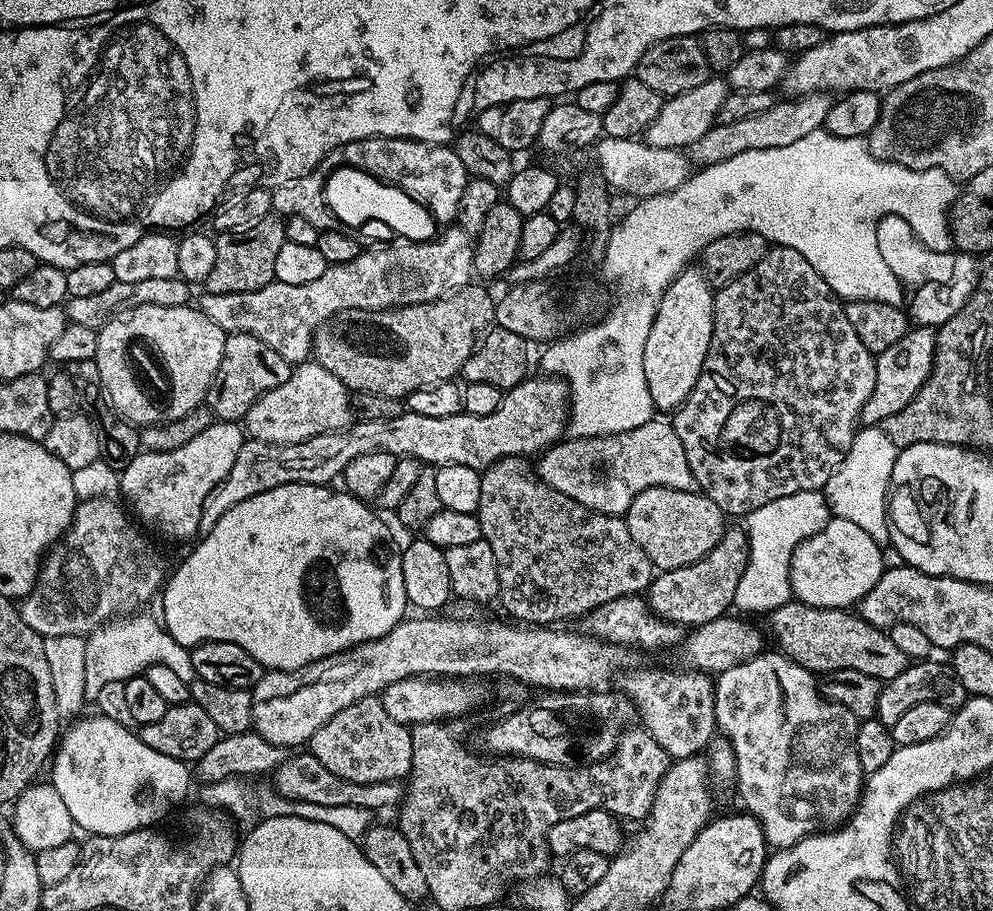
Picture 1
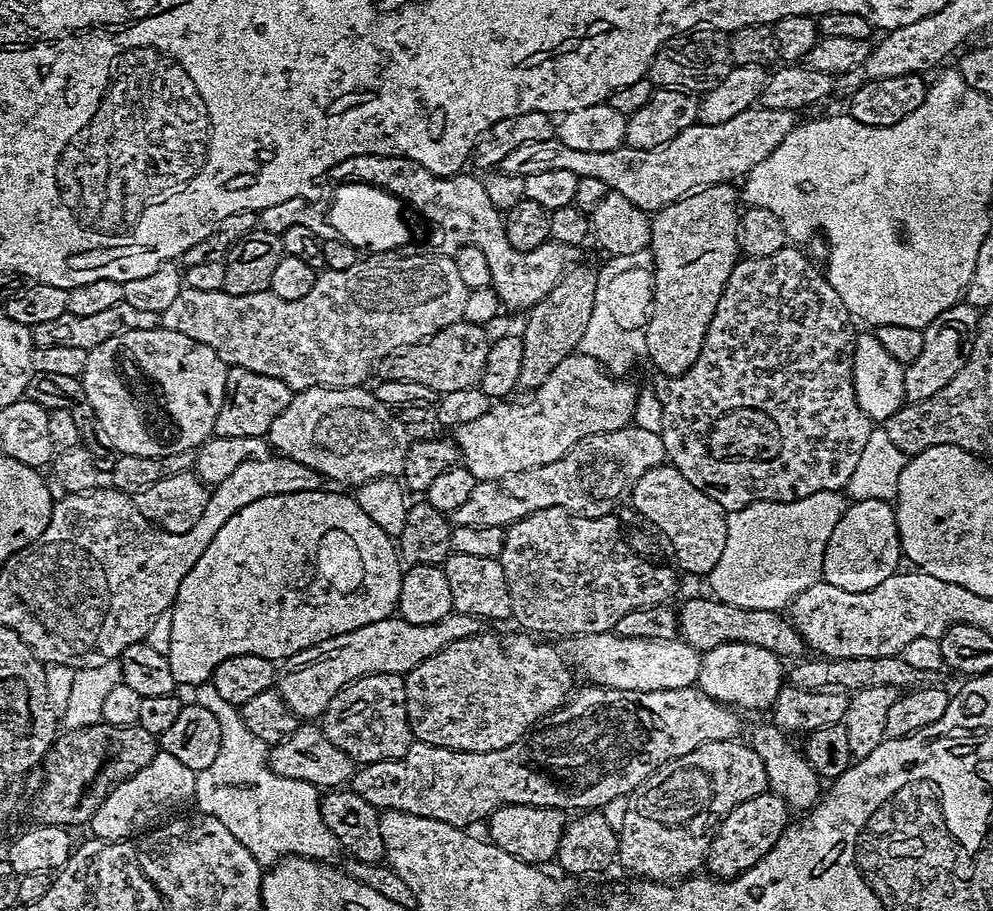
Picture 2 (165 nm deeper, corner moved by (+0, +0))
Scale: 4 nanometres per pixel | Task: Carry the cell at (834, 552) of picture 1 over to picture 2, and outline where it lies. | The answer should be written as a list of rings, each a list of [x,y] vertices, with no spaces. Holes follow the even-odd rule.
[[[857,500],[845,507],[838,518],[834,532],[826,543],[823,568],[823,583],[839,586],[841,590],[865,592],[874,590],[874,586],[886,582],[901,567],[902,553],[900,551],[900,535],[896,525],[896,509],[887,500]]]

